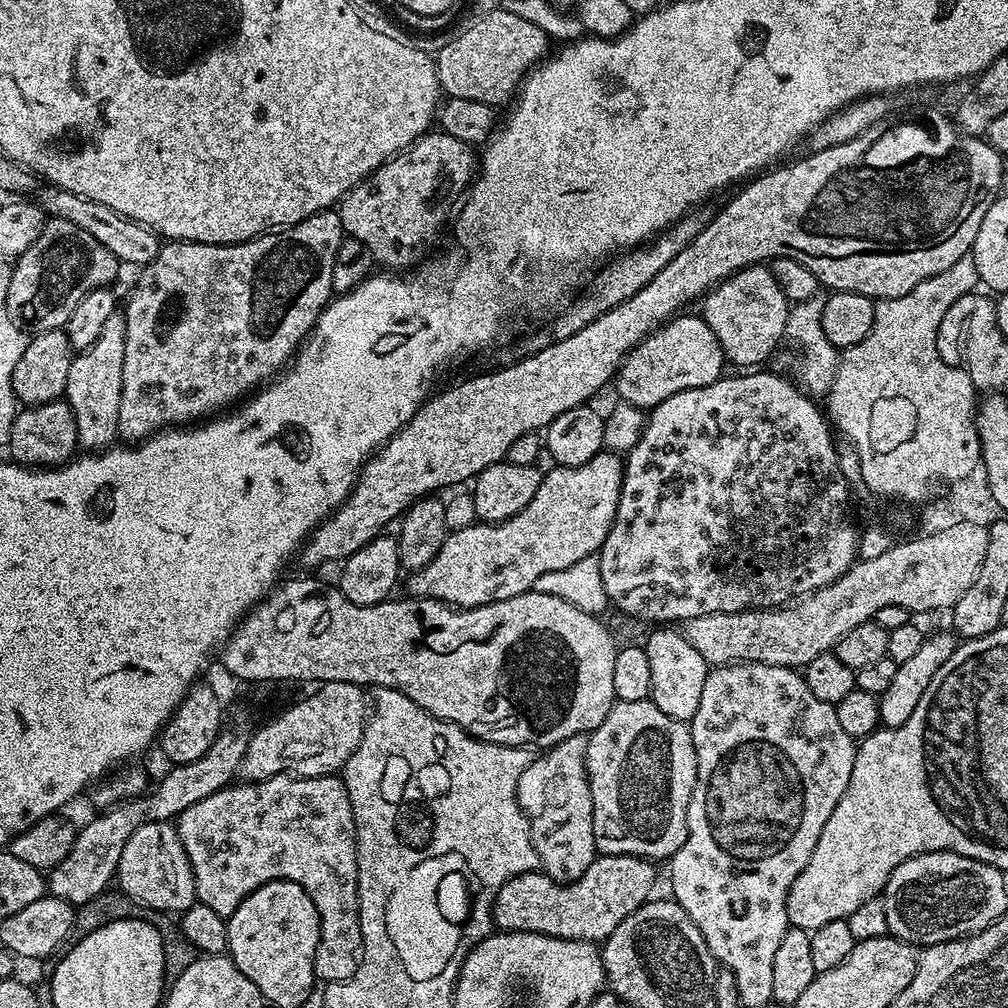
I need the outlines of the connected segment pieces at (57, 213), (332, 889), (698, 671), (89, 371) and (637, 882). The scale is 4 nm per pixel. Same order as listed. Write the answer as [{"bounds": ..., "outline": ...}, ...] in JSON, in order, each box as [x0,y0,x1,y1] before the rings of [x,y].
[{"bounds":[34,186,162,266],"outline":[[[55,186],[41,187],[35,193],[34,200],[44,211],[45,217],[74,222],[74,226],[86,230],[86,234],[90,234],[90,238],[98,238],[98,242],[102,242],[102,246],[106,246],[106,250],[110,250],[110,254],[114,254],[114,258],[119,260],[121,265],[143,266],[149,264],[160,253],[162,240],[152,229],[147,228],[145,224],[139,224],[136,220],[118,214],[110,206],[102,206],[102,202],[94,202],[90,198]]]},{"bounds":[174,774,364,984],"outline":[[[285,774],[282,776],[272,776],[269,780],[257,780],[255,782],[236,782],[231,786],[227,786],[218,790],[209,797],[196,802],[185,812],[181,813],[174,820],[174,827],[180,836],[182,846],[186,850],[186,858],[192,867],[194,874],[194,886],[196,887],[196,898],[199,903],[210,906],[210,910],[214,910],[214,914],[225,918],[234,914],[234,910],[238,910],[238,906],[244,901],[248,895],[254,890],[258,890],[264,884],[269,884],[275,880],[289,880],[298,886],[302,886],[302,890],[306,890],[306,894],[310,894],[310,902],[314,902],[314,910],[318,910],[318,918],[320,919],[320,941],[318,942],[318,950],[314,954],[314,970],[316,971],[316,979],[320,982],[328,984],[340,984],[344,980],[349,980],[362,962],[362,954],[364,953],[364,943],[362,942],[362,922],[360,921],[360,899],[358,898],[358,862],[356,861],[356,823],[354,822],[354,814],[350,806],[350,794],[346,790],[343,779],[339,775],[330,776],[294,776]]]},{"bounds":[642,627,710,722],"outline":[[[675,627],[652,630],[648,641],[643,641],[642,646],[646,650],[646,658],[650,661],[650,697],[652,704],[662,710],[662,714],[670,714],[670,718],[691,722],[698,710],[698,701],[702,699],[702,686],[706,686],[706,678],[710,666],[690,646],[690,642],[684,637],[683,631]]]},{"bounds":[64,311,126,450],"outline":[[[123,311],[110,314],[102,334],[89,348],[72,357],[64,396],[74,410],[78,426],[78,445],[84,450],[111,448],[118,440],[118,410],[122,406],[122,362],[126,358],[126,318]]]},{"bounds":[492,856,657,942],"outline":[[[602,856],[582,874],[582,878],[564,883],[551,880],[542,870],[523,872],[512,876],[498,890],[496,903],[492,906],[492,919],[497,929],[506,932],[545,932],[547,936],[557,936],[567,940],[587,940],[603,942],[634,910],[647,904],[653,895],[652,887],[656,884],[657,865],[641,856]]]}]

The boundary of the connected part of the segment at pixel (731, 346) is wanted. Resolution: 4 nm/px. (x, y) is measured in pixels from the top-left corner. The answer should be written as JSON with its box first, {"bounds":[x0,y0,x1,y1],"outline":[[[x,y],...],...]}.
{"bounds":[702,267,790,370],"outline":[[[771,267],[744,268],[727,276],[711,292],[703,297],[702,315],[706,326],[714,330],[714,338],[724,351],[725,361],[741,364],[741,369],[752,370],[763,360],[772,356],[772,351],[785,339],[786,320],[790,301],[782,294],[778,282],[774,282]]]}

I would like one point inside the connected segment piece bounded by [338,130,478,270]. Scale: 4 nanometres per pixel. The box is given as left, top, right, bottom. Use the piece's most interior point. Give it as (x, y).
(398, 209)

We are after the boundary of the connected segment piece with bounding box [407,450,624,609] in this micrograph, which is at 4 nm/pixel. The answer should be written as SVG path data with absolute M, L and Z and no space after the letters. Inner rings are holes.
M607 450L590 458L590 462L582 462L582 466L551 468L548 473L541 475L538 494L534 494L534 498L530 498L530 502L518 510L518 514L499 524L477 522L457 532L449 532L442 542L442 550L434 554L432 561L407 577L408 588L412 591L409 593L416 598L440 600L445 606L455 606L457 609L477 608L514 598L532 590L535 580L544 574L564 570L587 556L597 555L614 522L623 477L624 460L617 453Z

